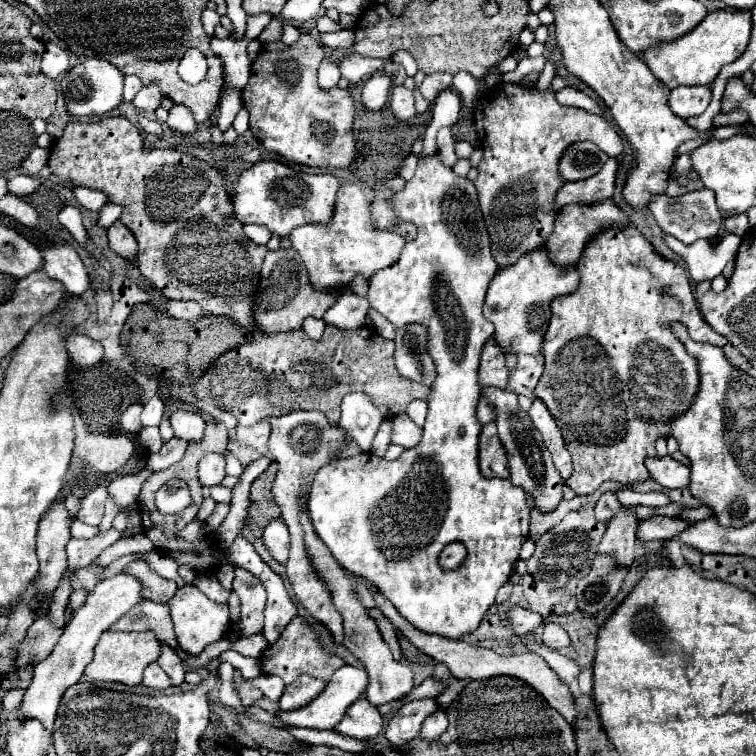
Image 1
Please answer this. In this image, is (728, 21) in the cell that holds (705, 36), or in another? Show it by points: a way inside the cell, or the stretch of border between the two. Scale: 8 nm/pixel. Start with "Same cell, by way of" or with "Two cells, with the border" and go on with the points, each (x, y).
Same cell, by way of (722, 33)

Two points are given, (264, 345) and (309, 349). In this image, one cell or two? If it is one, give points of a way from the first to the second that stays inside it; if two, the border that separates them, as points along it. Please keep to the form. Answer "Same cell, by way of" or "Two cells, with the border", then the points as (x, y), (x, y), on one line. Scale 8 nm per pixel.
Same cell, by way of (287, 347)

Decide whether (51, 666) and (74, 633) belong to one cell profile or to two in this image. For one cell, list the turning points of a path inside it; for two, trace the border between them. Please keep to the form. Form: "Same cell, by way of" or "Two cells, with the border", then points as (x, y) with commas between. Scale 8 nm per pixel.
Same cell, by way of (62, 650)

